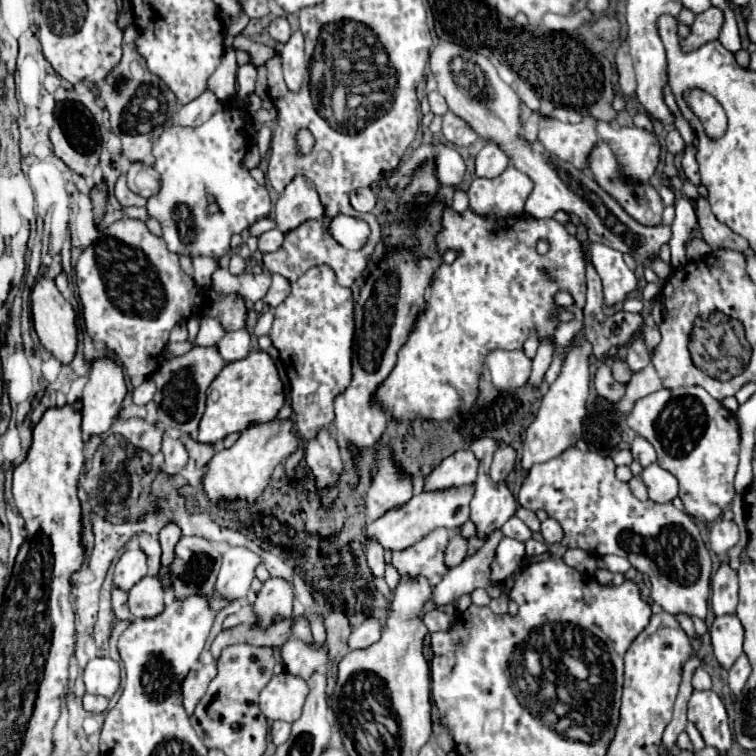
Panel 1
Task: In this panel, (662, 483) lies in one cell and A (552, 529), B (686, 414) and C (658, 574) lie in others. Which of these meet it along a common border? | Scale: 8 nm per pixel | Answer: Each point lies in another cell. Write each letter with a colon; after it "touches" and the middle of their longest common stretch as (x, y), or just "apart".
A: apart
B: touches (671, 474)
C: touches (659, 502)

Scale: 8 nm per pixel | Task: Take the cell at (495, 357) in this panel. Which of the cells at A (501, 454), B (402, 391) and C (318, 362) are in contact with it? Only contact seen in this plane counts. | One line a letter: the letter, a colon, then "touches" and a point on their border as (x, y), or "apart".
A: apart
B: touches (498, 349)
C: apart

